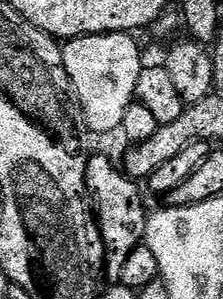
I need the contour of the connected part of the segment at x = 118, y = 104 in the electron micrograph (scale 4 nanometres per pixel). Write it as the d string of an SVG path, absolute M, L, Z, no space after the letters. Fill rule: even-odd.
M99 33L74 37L63 42L64 66L84 112L84 124L93 134L112 133L121 128L126 111L136 95L142 68L137 38L130 33Z

